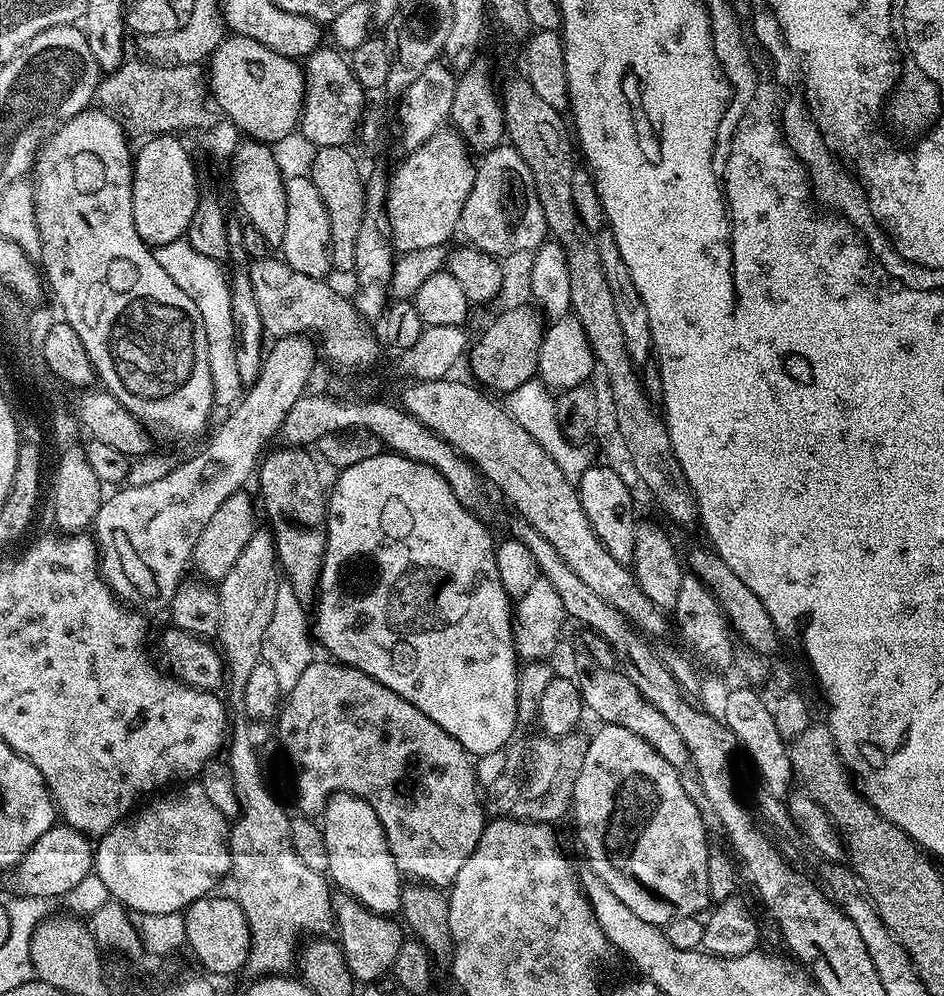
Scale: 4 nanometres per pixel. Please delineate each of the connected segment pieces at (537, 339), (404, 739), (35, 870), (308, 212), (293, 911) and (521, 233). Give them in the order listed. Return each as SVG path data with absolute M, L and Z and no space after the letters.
M535 307L508 308L484 328L480 337L471 341L466 352L471 379L489 393L507 394L537 375L538 350L542 346L546 320Z
M313 659L312 664L306 666L294 690L283 697L275 721L280 744L296 771L296 804L300 807L297 809L303 815L319 817L328 799L338 792L349 792L370 802L374 814L378 814L378 822L382 822L390 854L394 854L401 874L439 890L447 889L450 884L448 860L459 862L474 854L486 823L486 804L478 787L472 753L446 734L438 722L426 718L418 706L394 694L394 690L382 686L373 676L323 659Z
M56 824L20 859L14 869L15 891L21 896L53 899L58 895L73 893L91 875L95 865L95 851L91 839L65 824Z
M307 176L290 177L284 181L286 190L286 238L280 243L282 259L298 274L325 279L332 272L332 243L330 242L330 214L322 202L314 182Z
M244 724L238 725L237 728L235 725L231 729L230 743L226 748L226 761L233 780L234 794L240 803L240 815L235 817L228 833L228 849L232 855L230 880L236 883L234 898L242 906L242 914L246 914L246 922L250 926L250 938L252 939L246 972L249 972L249 977L259 978L287 973L289 971L287 968L292 963L292 967L297 963L298 945L301 943L300 935L303 932L328 934L333 931L333 889L325 873L310 870L310 866L305 866L302 858L294 854L294 846L290 842L292 816L276 801L275 794L268 789L268 784L264 781L263 774L260 773L260 756L252 749L252 736L248 733L247 728L249 725Z
M507 142L483 153L476 164L474 186L470 190L470 198L466 198L466 206L460 215L459 231L469 245L497 258L516 256L519 252L532 254L549 235L548 223L542 210L542 202L538 202L538 194L534 190L534 178L530 174L530 166L522 162L518 150Z

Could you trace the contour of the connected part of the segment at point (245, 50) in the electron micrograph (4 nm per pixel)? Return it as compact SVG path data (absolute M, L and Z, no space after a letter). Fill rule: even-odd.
M228 34L207 61L206 81L215 107L247 139L273 146L299 129L304 69L293 57L278 54L254 38Z

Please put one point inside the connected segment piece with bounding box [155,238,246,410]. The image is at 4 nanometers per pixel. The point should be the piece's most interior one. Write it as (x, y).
(201, 278)

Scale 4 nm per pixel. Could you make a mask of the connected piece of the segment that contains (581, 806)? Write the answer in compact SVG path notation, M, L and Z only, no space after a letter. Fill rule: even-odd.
M606 724L597 727L597 729L596 733L591 733L586 759L582 762L578 782L574 782L574 794L570 809L571 819L576 819L576 834L580 838L580 844L584 847L585 854L588 855L587 867L595 876L602 878L602 882L606 882L606 886L610 886L614 898L618 898L618 902L622 902L622 906L627 906L631 912L638 914L638 918L642 918L642 922L663 926L679 916L695 916L703 913L710 904L708 895L710 882L706 882L706 858L710 847L710 833L700 817L698 806L690 800L687 791L682 790L680 775L674 770L674 766L670 766L670 762L666 762L666 758L662 758L662 754L658 754L658 750L654 750L654 746L650 746L642 738L638 738L638 734L630 734L630 730L622 730L622 726Z

